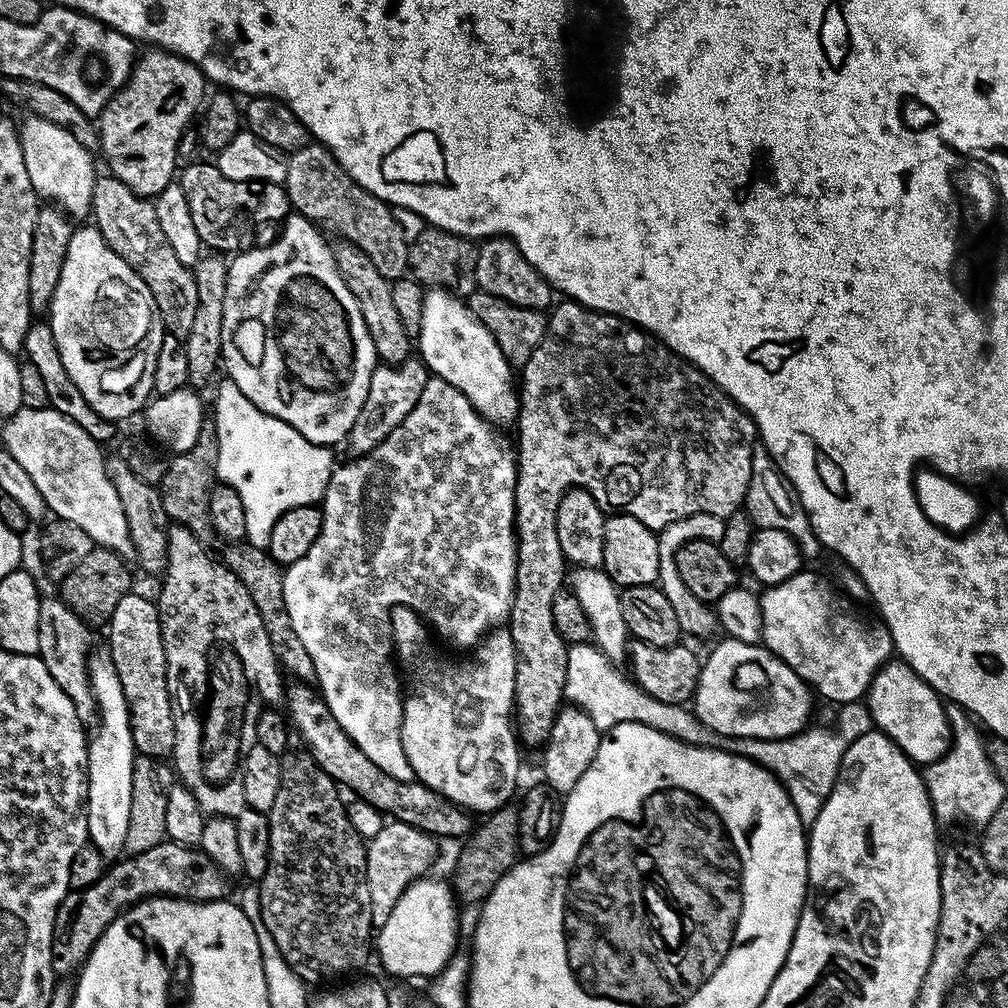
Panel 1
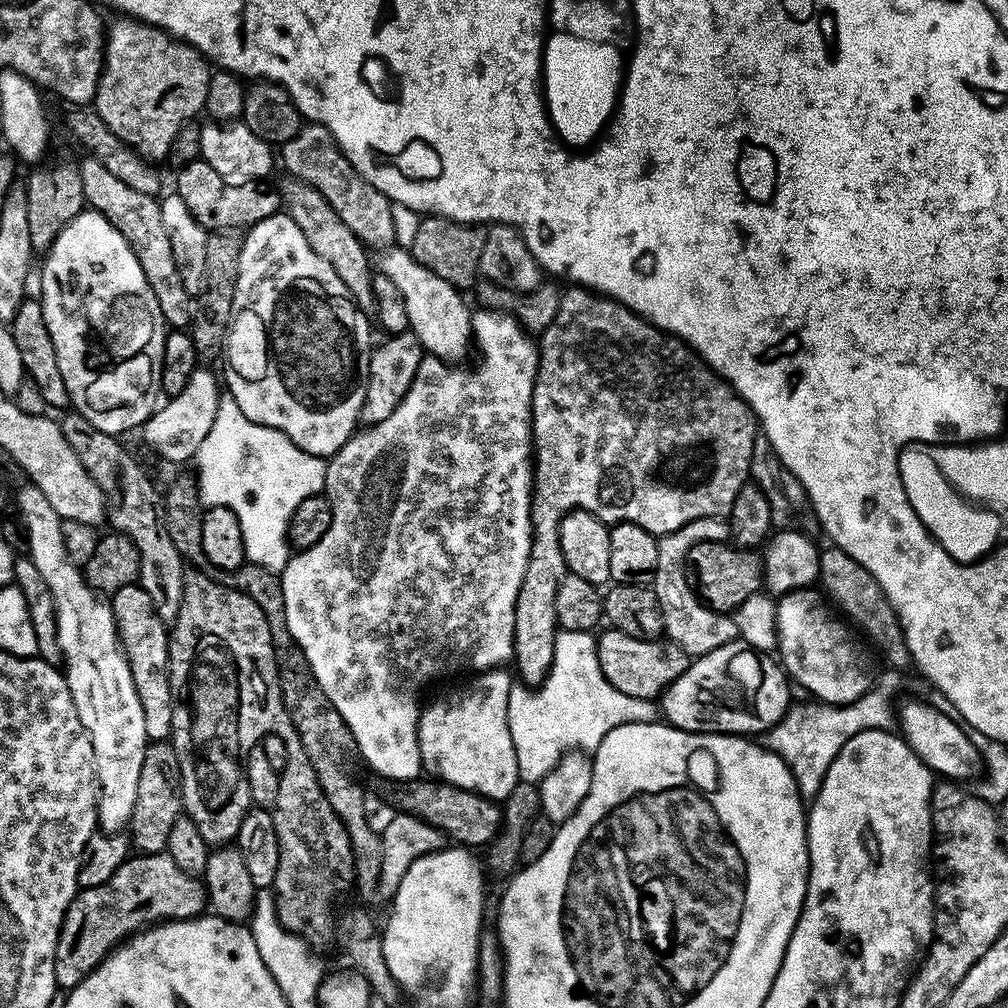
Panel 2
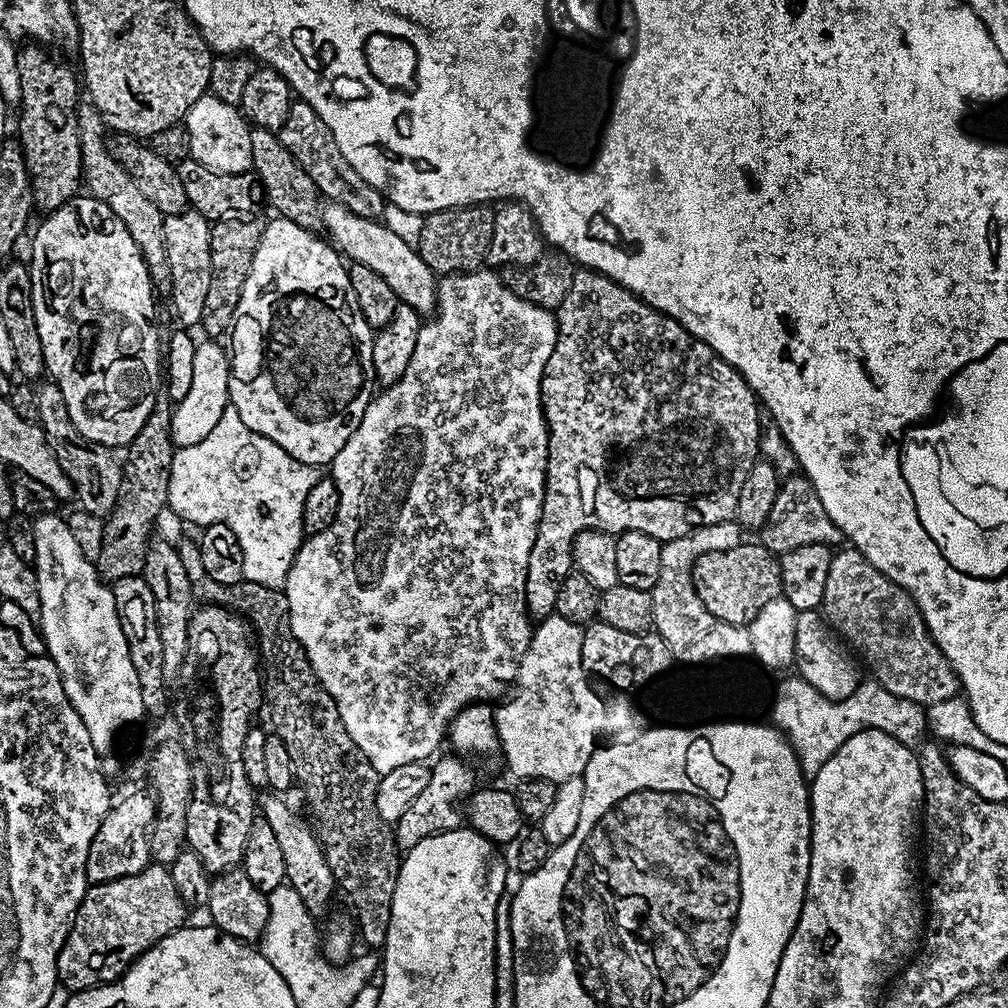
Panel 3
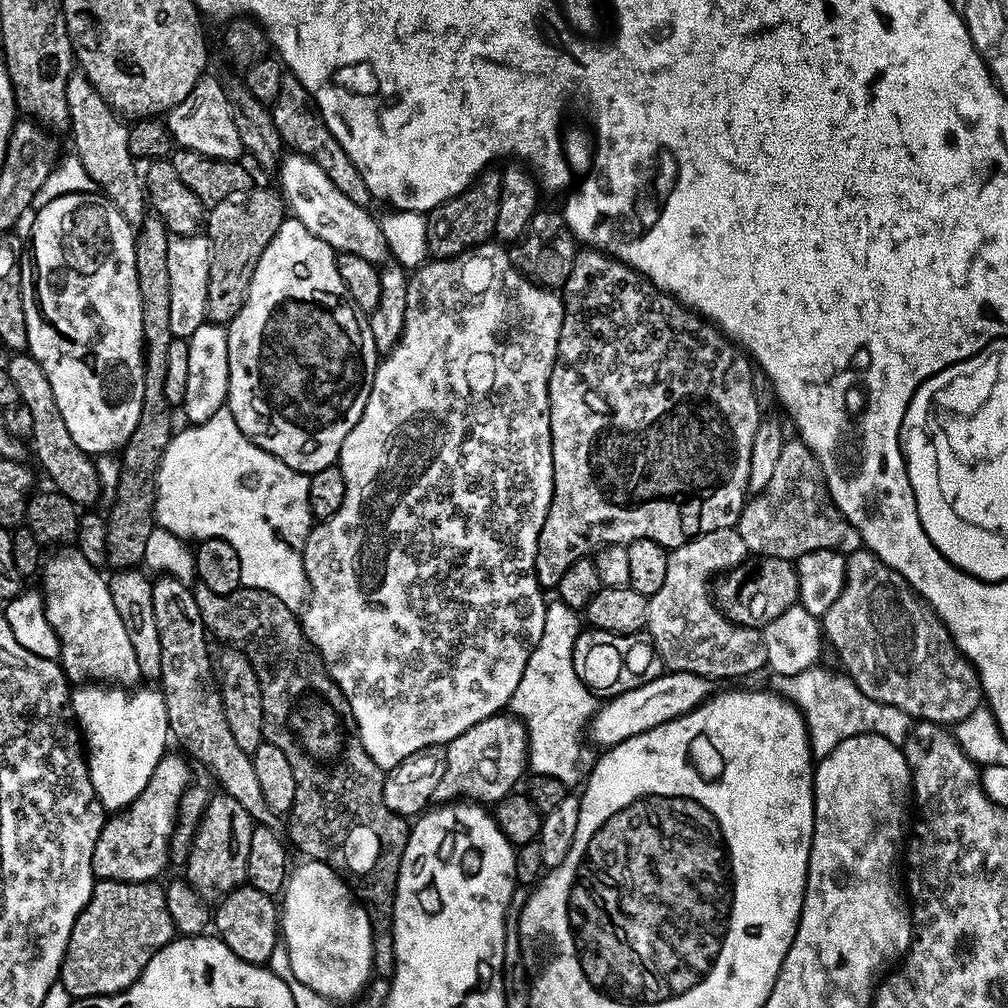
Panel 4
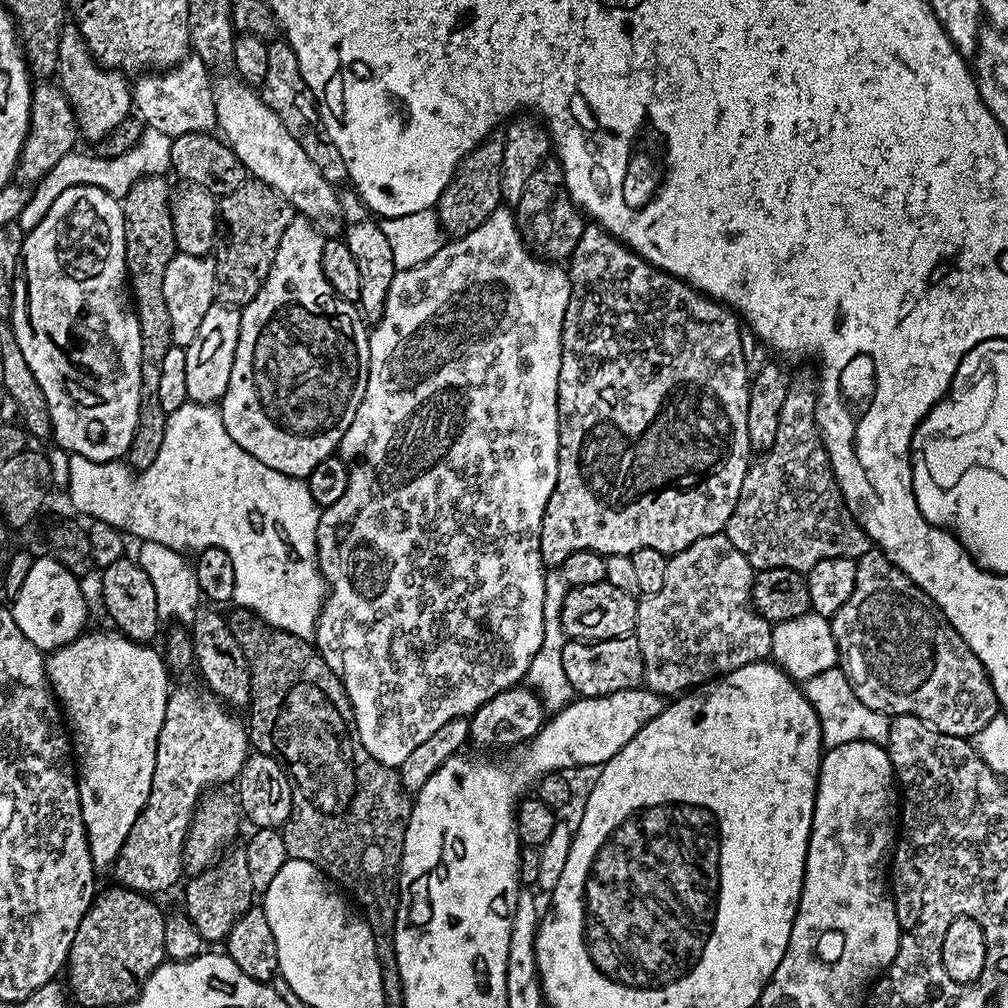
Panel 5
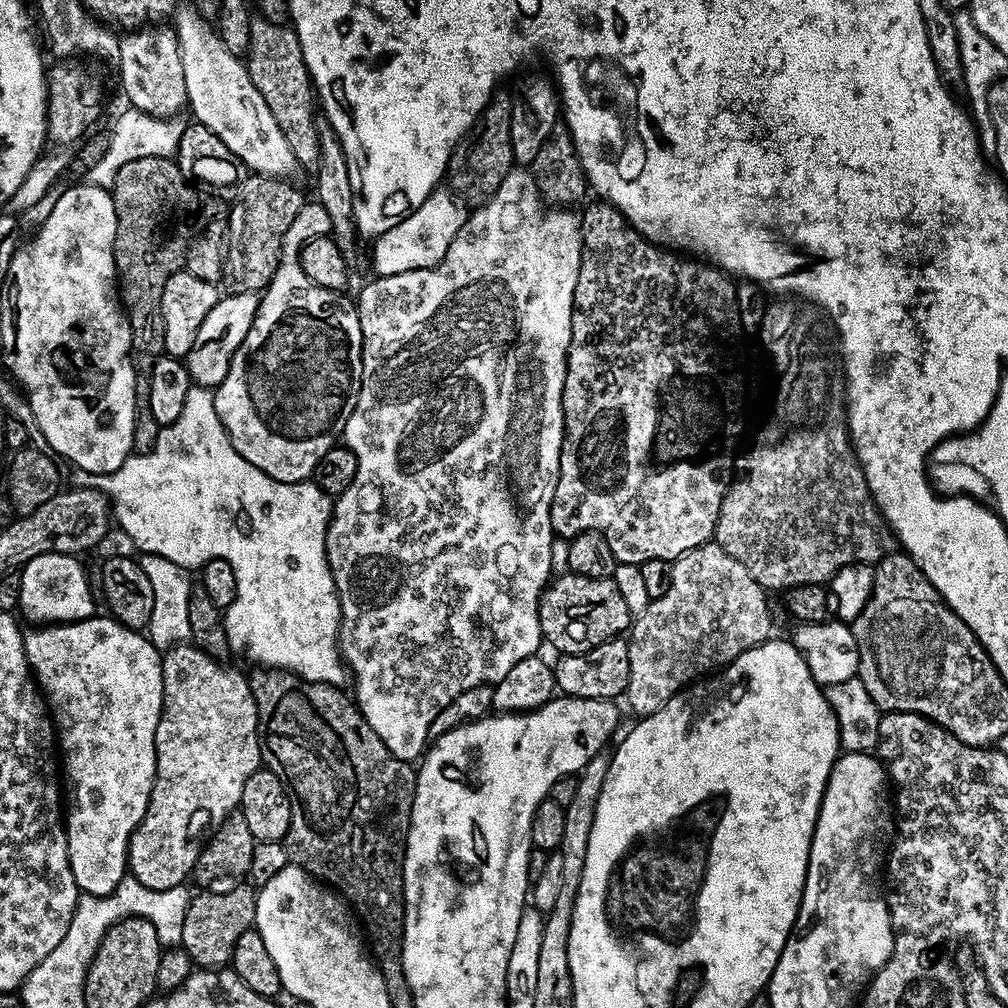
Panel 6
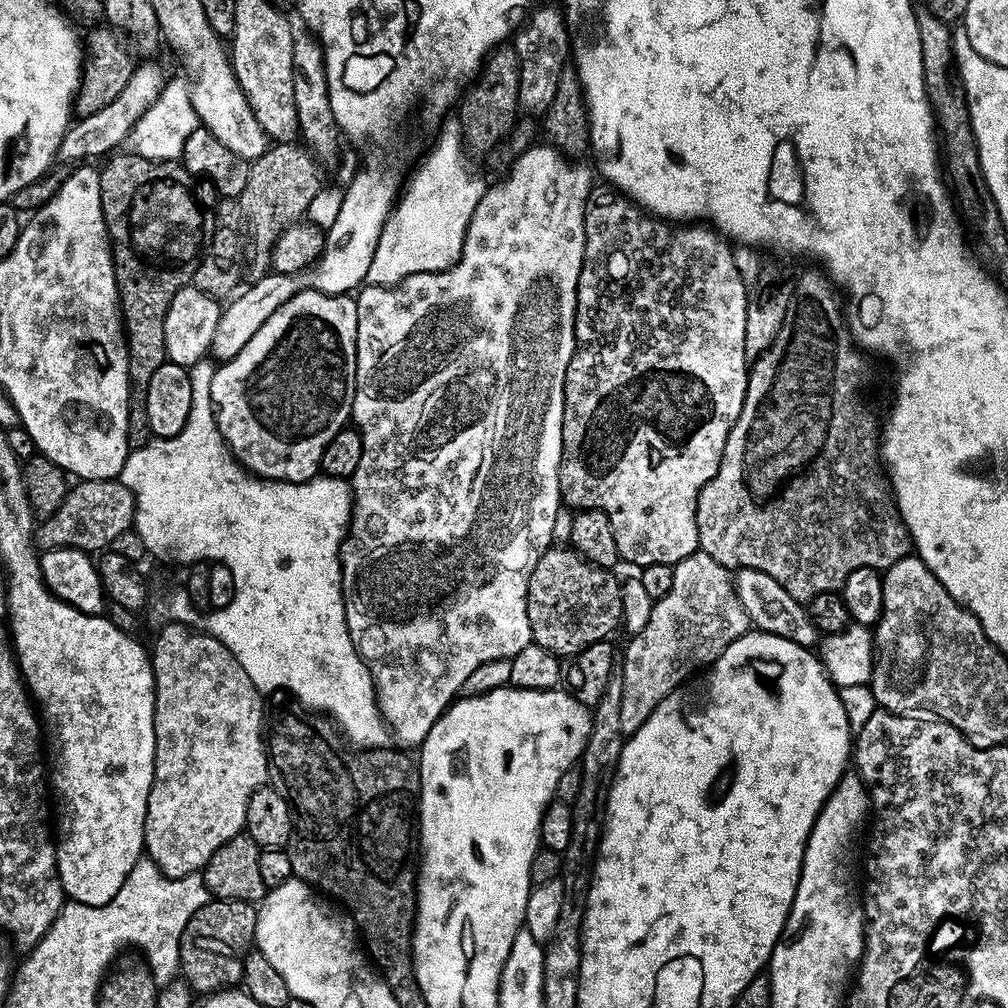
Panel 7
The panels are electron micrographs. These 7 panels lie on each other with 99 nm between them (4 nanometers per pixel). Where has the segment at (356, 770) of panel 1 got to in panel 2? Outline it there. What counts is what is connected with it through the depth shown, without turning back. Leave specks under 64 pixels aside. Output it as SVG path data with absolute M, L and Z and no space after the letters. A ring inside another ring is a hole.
M420 778L409 783L408 788L400 796L399 807L420 820L434 825L445 837L452 836L457 845L469 850L483 849L500 832L500 824L504 821L501 805L495 800L486 798L477 792L462 790L453 784L437 782L432 778Z

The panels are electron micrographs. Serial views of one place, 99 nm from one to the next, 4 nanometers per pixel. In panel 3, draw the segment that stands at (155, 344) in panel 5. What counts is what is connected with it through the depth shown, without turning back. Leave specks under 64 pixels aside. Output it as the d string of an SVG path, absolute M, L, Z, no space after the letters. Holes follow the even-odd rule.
M158 398L154 402L154 410L150 410L150 418L142 422L142 430L126 446L126 453L122 460L124 479L120 482L120 496L116 500L114 510L108 515L102 530L102 550L94 561L96 573L101 580L111 582L118 578L130 578L139 576L146 566L146 554L148 546L154 536L155 518L158 510L167 505L168 487L170 486L170 470L172 469L172 414L174 411L173 401L167 398Z

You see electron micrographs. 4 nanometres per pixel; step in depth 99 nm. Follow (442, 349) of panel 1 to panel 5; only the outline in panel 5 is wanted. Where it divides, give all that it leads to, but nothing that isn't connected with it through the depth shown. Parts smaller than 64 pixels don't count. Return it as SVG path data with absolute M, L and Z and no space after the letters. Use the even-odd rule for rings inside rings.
M232 74L221 76L224 77L215 81L212 89L212 101L216 107L216 128L228 147L234 150L236 157L255 179L270 185L287 198L293 209L301 217L311 220L321 233L339 233L342 220L337 189L322 178L318 166L306 158L306 150L294 142L290 130L286 130L278 114L266 106L263 95L254 90L253 85L245 84Z

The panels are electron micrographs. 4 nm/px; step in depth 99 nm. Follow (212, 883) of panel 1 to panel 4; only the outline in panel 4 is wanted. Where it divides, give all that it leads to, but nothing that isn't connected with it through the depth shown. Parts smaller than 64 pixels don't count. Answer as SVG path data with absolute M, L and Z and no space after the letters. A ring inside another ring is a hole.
M96 880L92 885L92 897L90 902L86 902L86 906L82 910L82 914L78 914L78 918L74 922L74 930L70 934L70 942L66 946L66 954L64 961L60 967L60 978L58 983L71 994L76 1000L84 1000L87 996L113 996L119 992L126 991L134 981L140 977L142 970L146 970L146 966L150 962L150 958L154 958L154 954L158 954L160 948L165 948L167 944L174 939L174 929L167 909L165 889L156 882L138 882L137 884L127 884L124 880Z

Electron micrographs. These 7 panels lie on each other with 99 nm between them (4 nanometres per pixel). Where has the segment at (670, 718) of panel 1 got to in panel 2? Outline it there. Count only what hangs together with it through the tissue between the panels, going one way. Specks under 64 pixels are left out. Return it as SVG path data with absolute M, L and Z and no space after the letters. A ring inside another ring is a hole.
M559 629L555 638L551 670L543 683L533 688L522 682L513 683L507 698L507 726L510 728L510 738L523 783L538 784L569 751L594 752L602 738L620 725L652 724L659 719L660 710L653 701L631 698L610 686L598 662L596 641L595 635L590 632Z

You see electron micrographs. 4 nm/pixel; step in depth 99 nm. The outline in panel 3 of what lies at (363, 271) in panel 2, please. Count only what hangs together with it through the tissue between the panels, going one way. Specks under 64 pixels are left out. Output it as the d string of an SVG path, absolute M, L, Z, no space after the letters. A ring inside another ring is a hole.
M252 128L250 134L250 148L252 150L252 167L256 177L260 179L260 185L264 188L267 203L272 203L273 213L279 214L283 219L302 226L308 232L319 233L322 228L322 197L316 190L316 184L298 166L298 162L282 146L277 133L265 128Z

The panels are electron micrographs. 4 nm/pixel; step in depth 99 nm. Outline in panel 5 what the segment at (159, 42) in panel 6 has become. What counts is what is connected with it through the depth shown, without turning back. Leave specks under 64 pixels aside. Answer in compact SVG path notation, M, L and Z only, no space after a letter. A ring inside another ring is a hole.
M195 54L189 55L176 67L159 74L144 74L132 88L135 111L147 127L160 130L171 138L195 132L211 133L216 128L216 107L212 101L213 85L208 84L209 69Z

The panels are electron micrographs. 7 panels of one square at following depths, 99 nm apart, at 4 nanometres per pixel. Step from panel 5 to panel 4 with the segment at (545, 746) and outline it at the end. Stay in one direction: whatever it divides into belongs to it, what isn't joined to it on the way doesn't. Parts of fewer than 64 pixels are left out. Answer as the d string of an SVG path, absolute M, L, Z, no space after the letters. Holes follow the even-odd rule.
M665 671L634 690L626 690L622 694L605 699L597 707L590 721L592 740L596 744L604 744L600 746L611 746L626 738L634 738L654 726L677 720L687 712L692 712L713 695L713 692L713 685L706 676Z

